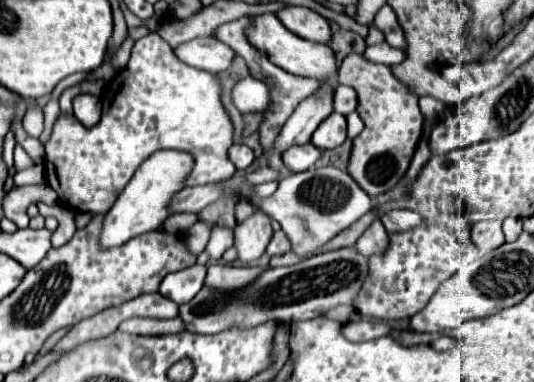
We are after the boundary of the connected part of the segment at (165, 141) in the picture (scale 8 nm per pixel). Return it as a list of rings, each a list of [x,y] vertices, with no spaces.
[[[148,33],[134,43],[126,69],[118,71],[108,89],[102,93],[102,117],[94,127],[84,127],[74,115],[58,115],[52,125],[50,139],[44,143],[46,183],[58,193],[58,199],[66,207],[74,211],[106,213],[116,201],[118,193],[132,179],[144,157],[150,157],[160,149],[180,149],[192,153],[196,165],[186,185],[206,185],[224,181],[236,173],[236,167],[228,159],[228,149],[232,143],[232,123],[222,107],[220,83],[216,75],[184,65],[176,59],[172,47],[158,33]]]

